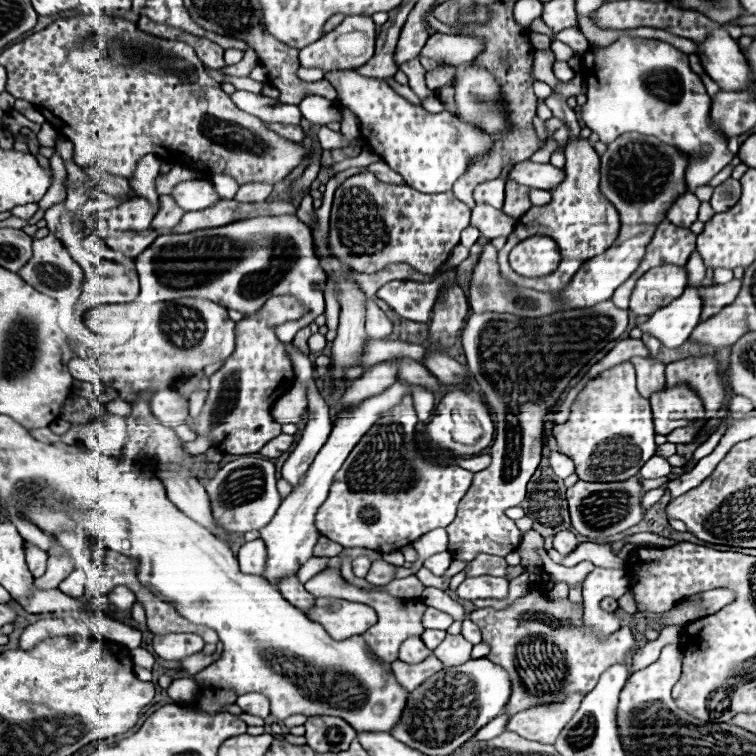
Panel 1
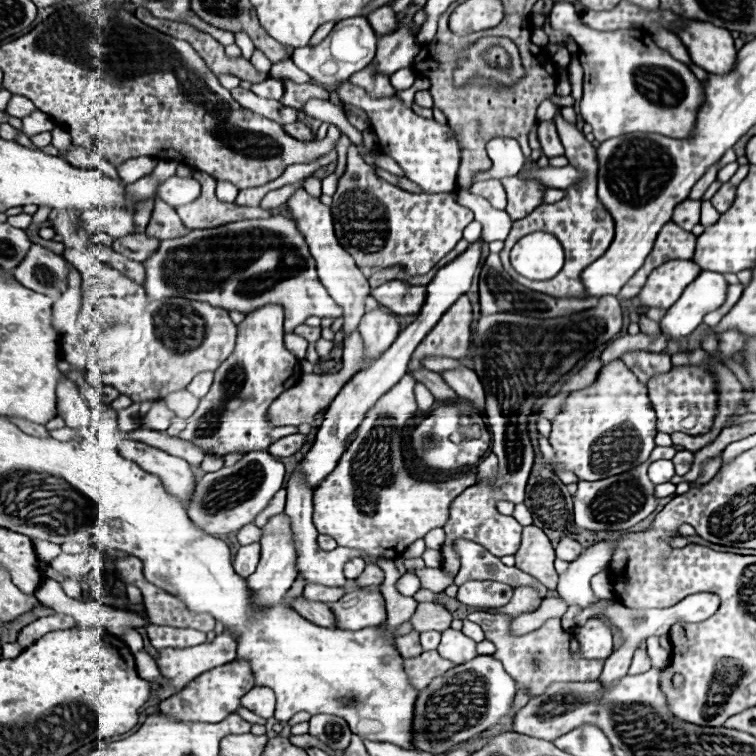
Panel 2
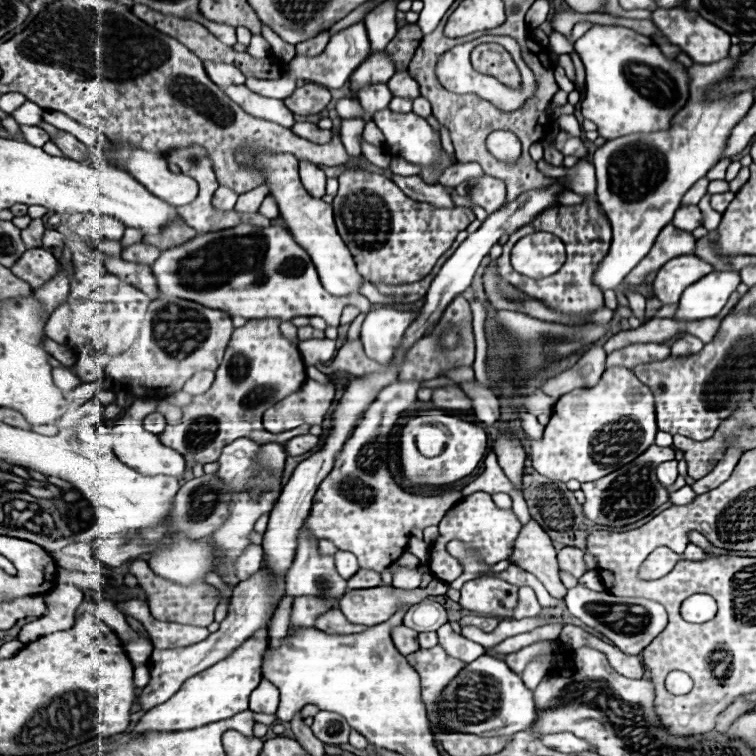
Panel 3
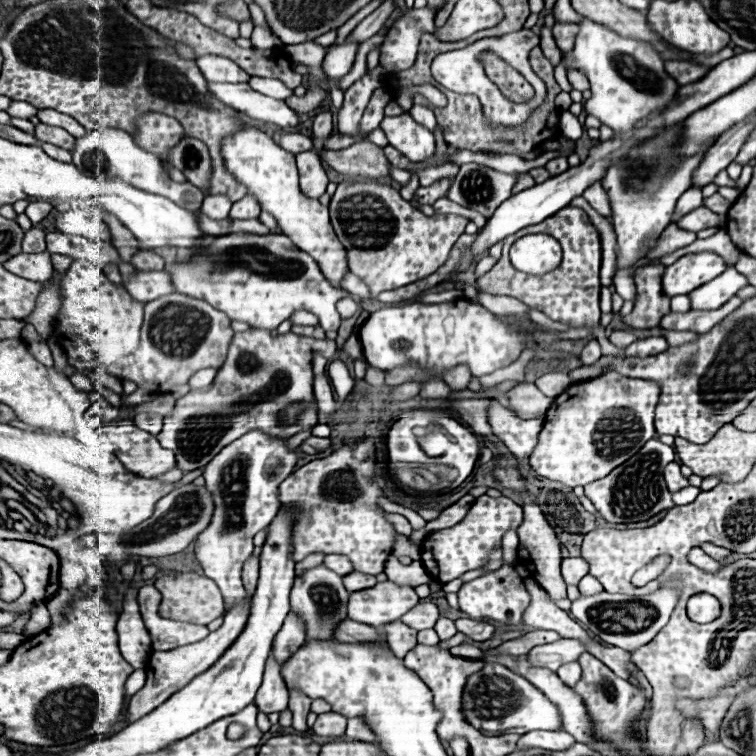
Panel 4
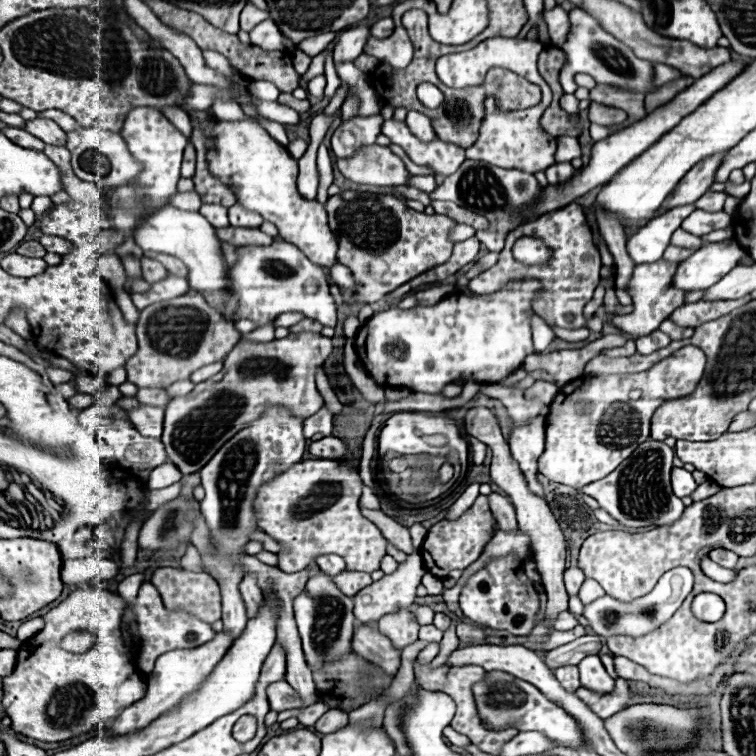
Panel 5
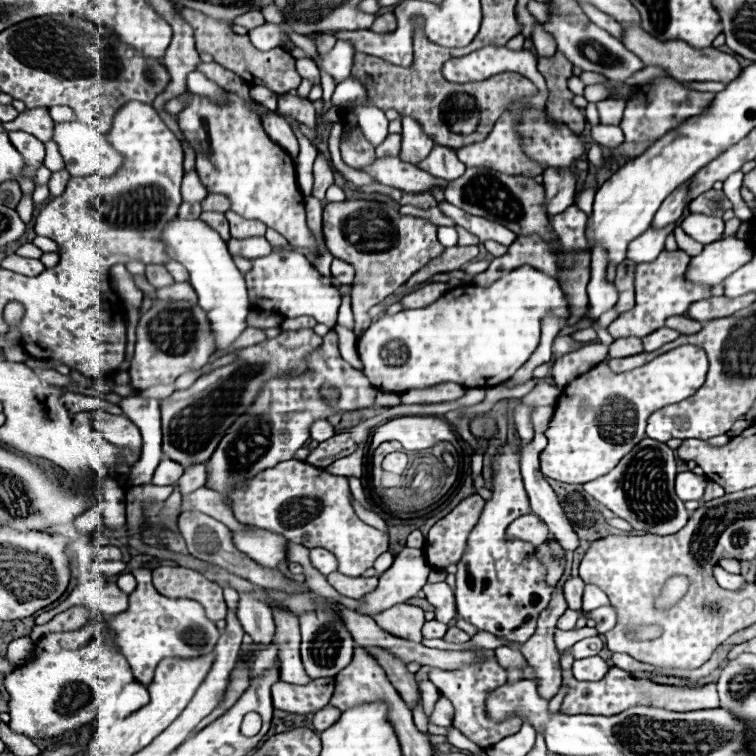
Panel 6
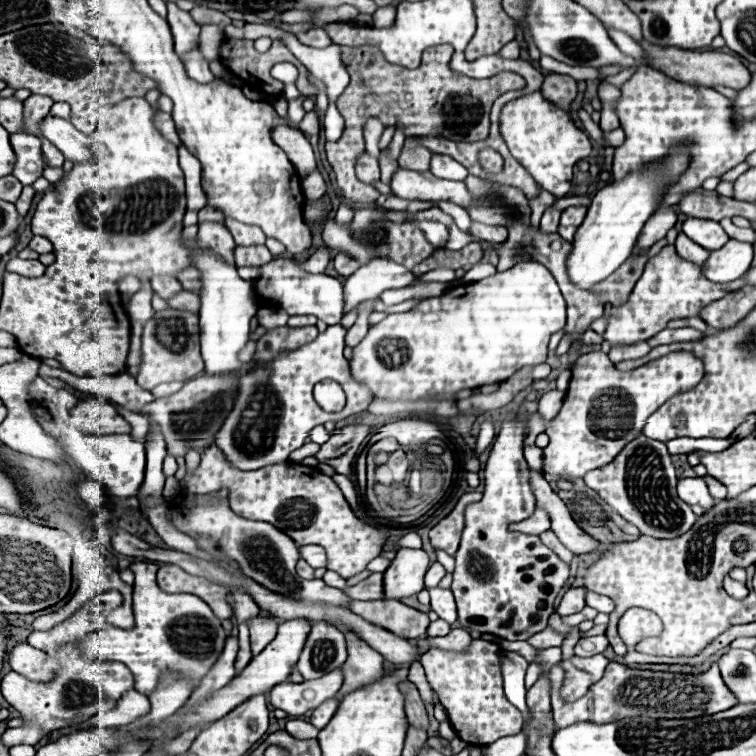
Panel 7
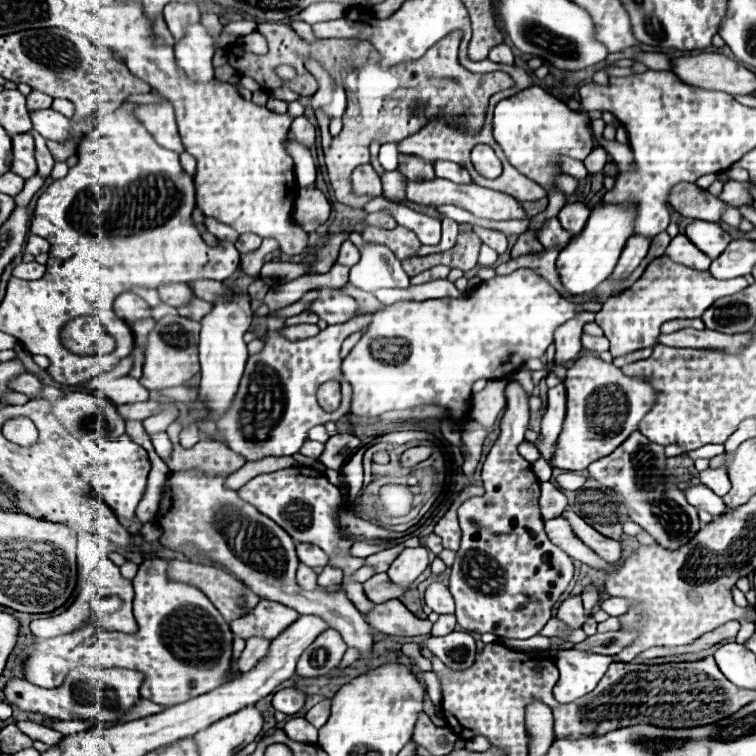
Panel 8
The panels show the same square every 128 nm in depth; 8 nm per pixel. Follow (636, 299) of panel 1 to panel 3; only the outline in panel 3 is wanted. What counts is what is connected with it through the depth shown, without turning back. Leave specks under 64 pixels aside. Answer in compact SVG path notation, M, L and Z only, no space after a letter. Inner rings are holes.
M692 254L672 258L656 274L656 280L652 284L654 296L664 304L676 304L688 286L692 286L712 270L712 264L704 264L704 260L698 260L698 256Z

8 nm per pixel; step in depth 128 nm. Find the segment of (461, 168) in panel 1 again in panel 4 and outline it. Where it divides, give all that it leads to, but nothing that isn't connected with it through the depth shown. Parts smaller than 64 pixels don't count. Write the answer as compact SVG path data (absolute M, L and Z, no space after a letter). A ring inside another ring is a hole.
M408 114L386 116L380 122L390 146L400 150L410 162L426 162L436 152L436 138L430 130L416 124Z

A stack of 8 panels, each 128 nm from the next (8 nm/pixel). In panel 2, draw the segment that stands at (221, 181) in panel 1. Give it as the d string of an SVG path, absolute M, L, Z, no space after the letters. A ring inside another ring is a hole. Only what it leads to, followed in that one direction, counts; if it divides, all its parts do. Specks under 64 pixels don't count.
M218 182L216 186L216 196L220 202L234 202L236 200L236 194L238 194L238 188L232 186L230 182Z

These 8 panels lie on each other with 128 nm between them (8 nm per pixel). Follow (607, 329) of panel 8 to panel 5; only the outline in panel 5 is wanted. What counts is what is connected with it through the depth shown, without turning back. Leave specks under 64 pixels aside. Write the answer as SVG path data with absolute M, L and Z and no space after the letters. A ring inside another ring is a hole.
M660 258L656 264L638 264L634 266L634 272L632 272L632 278L628 282L628 288L626 292L632 296L634 300L634 312L630 314L622 314L622 316L614 316L610 320L612 326L616 326L618 330L634 336L634 338L640 338L640 336L648 336L650 332L658 330L658 326L670 318L670 314L680 308L684 304L684 296L686 292L680 292L678 288L672 288L672 276L676 272L680 262L668 262L664 258Z

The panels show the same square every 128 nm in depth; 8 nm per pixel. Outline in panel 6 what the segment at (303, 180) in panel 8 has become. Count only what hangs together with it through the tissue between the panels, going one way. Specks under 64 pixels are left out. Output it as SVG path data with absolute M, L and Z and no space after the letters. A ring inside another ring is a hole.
M262 112L262 124L264 124L264 130L268 132L268 136L278 144L282 146L292 158L298 158L298 152L300 152L300 146L298 146L298 140L292 132L292 128L288 126L288 122L278 116L276 112Z

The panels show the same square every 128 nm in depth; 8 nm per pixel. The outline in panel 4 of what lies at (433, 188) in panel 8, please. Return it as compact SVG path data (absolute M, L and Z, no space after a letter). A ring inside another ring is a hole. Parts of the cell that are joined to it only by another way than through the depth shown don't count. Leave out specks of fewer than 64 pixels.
M368 140L352 144L344 150L322 150L320 158L328 162L336 172L346 176L364 176L364 178L384 178L390 174L390 162L384 156L382 148Z

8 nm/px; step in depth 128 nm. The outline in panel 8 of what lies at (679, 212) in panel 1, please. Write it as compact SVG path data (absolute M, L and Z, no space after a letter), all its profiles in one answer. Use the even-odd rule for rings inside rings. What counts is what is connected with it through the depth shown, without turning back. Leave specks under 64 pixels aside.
M700 220L692 222L686 228L686 236L690 238L690 242L700 252L710 256L712 260L726 250L726 244L732 242L732 236L728 232L724 232L718 224L714 224L714 222L700 222Z

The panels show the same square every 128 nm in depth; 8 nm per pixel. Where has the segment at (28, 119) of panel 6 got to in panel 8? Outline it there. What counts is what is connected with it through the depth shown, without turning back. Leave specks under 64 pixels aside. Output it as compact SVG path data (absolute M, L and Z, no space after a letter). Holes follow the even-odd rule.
M32 90L28 96L26 96L26 104L28 104L28 110L42 110L42 108L50 108L52 104L52 98L44 92L36 92Z

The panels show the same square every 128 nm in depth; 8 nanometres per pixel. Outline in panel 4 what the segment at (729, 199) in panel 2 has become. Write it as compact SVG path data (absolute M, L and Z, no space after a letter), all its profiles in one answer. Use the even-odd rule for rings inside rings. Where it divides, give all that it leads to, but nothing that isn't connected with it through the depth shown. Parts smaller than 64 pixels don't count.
M714 194L710 198L704 198L704 206L710 208L712 212L716 212L716 214L726 214L728 208L730 208L730 204L726 202L726 198L722 198L720 194Z

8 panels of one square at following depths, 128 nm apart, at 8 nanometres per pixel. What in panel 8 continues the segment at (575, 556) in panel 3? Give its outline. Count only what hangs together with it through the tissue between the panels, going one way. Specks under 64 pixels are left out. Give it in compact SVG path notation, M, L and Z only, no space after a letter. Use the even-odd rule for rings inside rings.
M572 596L572 598L568 598L568 600L564 600L560 604L556 618L560 622L564 622L568 628L576 630L576 628L582 628L584 626L584 622L590 618L590 614L586 614L580 596Z

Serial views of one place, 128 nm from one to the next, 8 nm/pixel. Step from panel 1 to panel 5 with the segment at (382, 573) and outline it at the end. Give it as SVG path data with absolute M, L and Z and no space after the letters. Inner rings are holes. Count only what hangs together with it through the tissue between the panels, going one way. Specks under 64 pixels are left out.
M340 572L340 576L334 576L334 584L340 588L340 592L352 598L356 596L356 592L370 586L372 578L370 574L364 574L364 572Z

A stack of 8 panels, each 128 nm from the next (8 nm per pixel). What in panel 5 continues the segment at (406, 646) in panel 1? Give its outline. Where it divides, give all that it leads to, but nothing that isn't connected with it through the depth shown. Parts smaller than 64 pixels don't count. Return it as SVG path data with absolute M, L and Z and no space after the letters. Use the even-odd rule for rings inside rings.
M402 608L400 612L392 612L392 616L380 618L380 632L388 636L398 650L418 640L418 628L412 620L412 608Z

